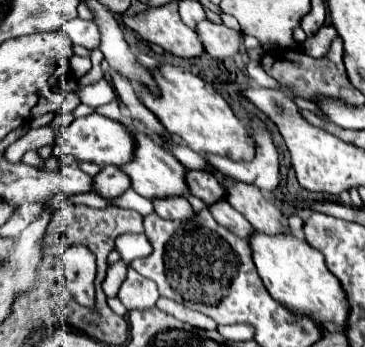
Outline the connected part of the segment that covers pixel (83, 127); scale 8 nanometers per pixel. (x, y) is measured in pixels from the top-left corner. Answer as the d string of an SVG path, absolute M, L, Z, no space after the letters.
M92 113L88 117L74 119L66 129L62 129L58 133L52 155L56 159L72 155L78 163L88 161L88 163L96 163L96 165L104 167L104 165L124 165L130 159L132 151L134 151L134 141L132 141L130 133L120 123L114 123L112 119Z

